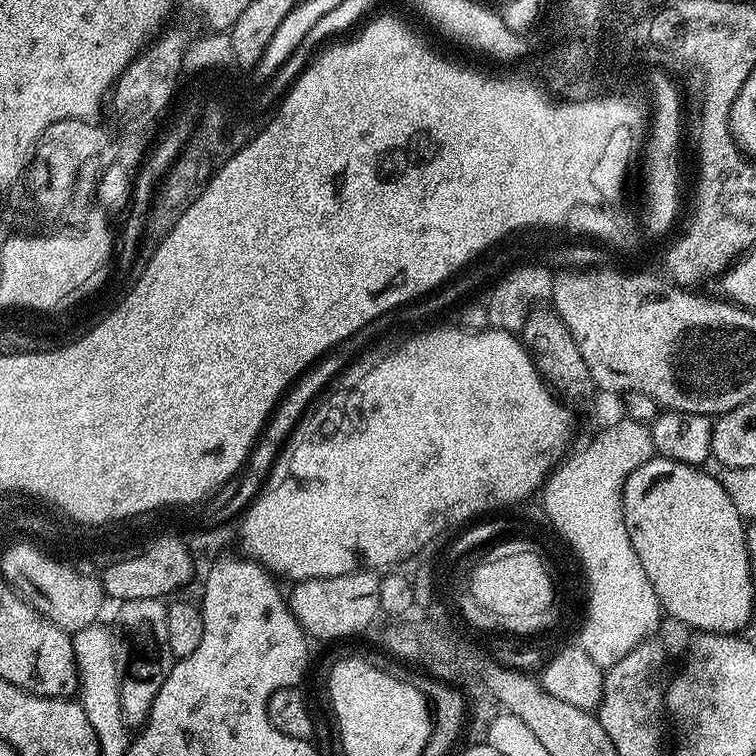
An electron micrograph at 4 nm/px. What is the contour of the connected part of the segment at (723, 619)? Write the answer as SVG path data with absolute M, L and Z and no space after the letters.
M664 456L642 462L622 490L622 514L630 542L636 551L636 563L644 571L661 609L680 624L696 628L697 633L736 634L752 616L753 577L748 574L748 551L744 541L746 520L735 509L730 495L719 479L695 464L667 460Z

